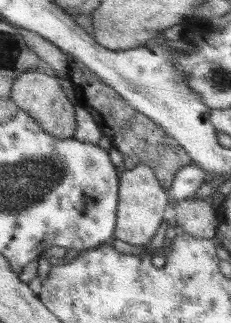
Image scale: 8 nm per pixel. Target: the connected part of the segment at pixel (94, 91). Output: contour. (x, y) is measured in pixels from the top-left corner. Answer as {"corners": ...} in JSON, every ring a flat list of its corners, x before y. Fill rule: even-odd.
{"corners":[[69,56,70,77,68,84,74,95,77,105,81,105,90,111,91,116,99,125,99,129,107,136,113,147,124,155,122,165,126,170,135,168,137,165,147,165,153,169,159,184,168,190,173,184,173,178,183,166,193,163,191,156,185,152,183,146,175,138,171,138,163,128,151,118,141,114,132,106,128,106,127,101,105,84,101,78,97,77,91,70,88,70,79,60]]}

